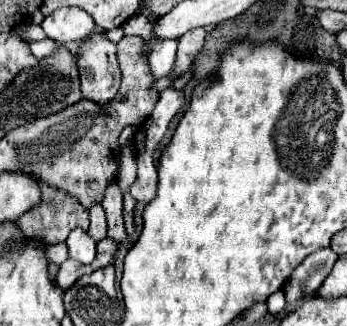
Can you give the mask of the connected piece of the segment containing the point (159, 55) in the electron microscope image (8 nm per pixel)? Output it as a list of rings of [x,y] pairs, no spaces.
[[[165,41],[157,47],[153,47],[149,65],[151,65],[151,73],[153,73],[155,81],[169,75],[173,61],[175,61],[175,51],[177,51],[177,41]]]

